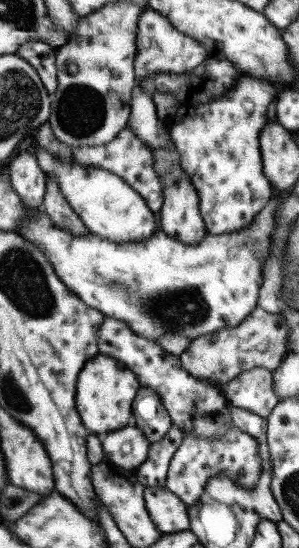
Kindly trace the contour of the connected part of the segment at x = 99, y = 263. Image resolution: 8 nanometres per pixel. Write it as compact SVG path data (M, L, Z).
M269 200L266 202L265 207L261 208L255 217L249 222L249 225L237 231L223 233L220 235L213 235L206 233L206 235L197 244L185 243L175 240L173 237L167 236L163 231L153 233L149 238L135 242L121 242L119 244L109 242L100 236L88 235L75 236L73 233L68 233L63 229L57 228L53 221L47 216L43 210L31 208L30 213L22 220L22 223L16 228L16 233L24 238L26 241L33 243L47 259L47 262L52 266L57 278L75 295L83 304L89 308L98 310L105 317L113 317L115 320L124 322L134 332L135 335L150 339L151 341L159 338L162 334L168 332L178 332L187 338L195 338L197 336L206 335L222 328L229 328L237 326L256 306L257 299L259 298L258 288L262 282L262 264L268 256L270 236L274 231L274 216L276 208L279 206L279 200Z

